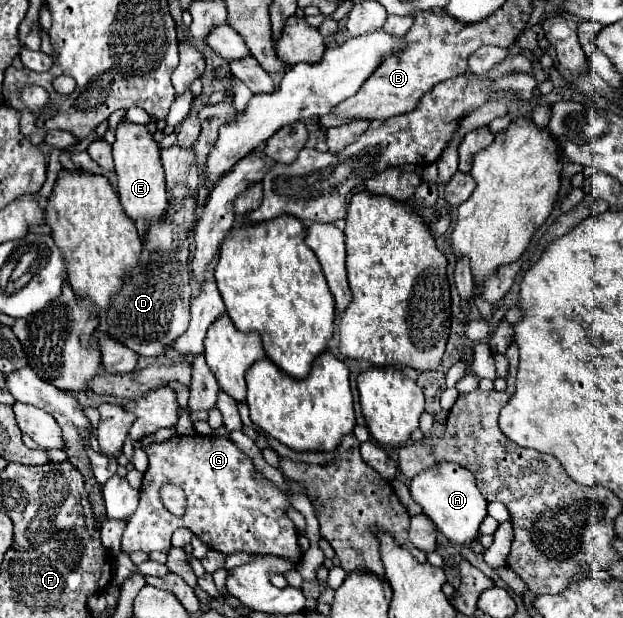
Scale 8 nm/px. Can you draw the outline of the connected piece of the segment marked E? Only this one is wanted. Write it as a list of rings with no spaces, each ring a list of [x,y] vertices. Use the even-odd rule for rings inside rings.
[[[122,120],[116,128],[116,142],[112,144],[112,150],[114,150],[114,166],[118,174],[118,194],[124,212],[132,220],[144,218],[146,222],[162,216],[168,208],[166,180],[160,162],[160,148],[152,132],[148,132],[146,126],[138,126],[128,120]]]

